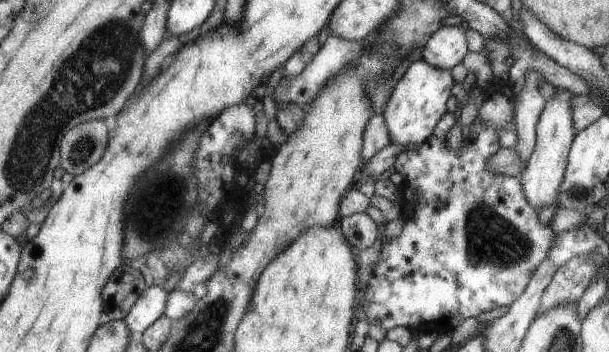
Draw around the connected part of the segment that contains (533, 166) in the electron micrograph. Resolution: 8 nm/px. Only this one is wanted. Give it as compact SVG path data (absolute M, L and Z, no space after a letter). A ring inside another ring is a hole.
M554 87L553 94L545 99L542 111L538 115L535 125L535 144L519 175L524 197L529 206L537 209L542 205L551 205L557 208L555 199L558 198L558 189L567 167L567 155L570 153L571 142L575 137L575 126L571 118L571 99L576 96L564 88Z

